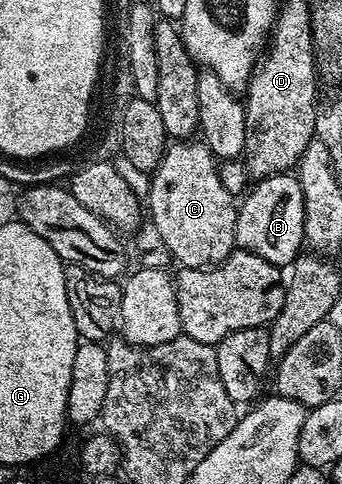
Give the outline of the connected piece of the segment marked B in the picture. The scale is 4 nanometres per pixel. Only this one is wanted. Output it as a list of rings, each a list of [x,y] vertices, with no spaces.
[[[295,174],[266,176],[242,197],[235,213],[235,242],[244,252],[252,252],[265,262],[290,266],[304,247],[305,198]]]

